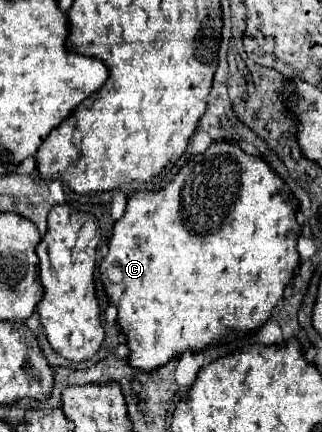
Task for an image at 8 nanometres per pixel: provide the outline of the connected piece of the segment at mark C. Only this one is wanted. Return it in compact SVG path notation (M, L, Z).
M216 141L212 143L204 153L196 155L188 165L184 165L172 179L172 183L150 189L150 191L136 191L128 197L126 213L114 223L114 233L108 243L108 255L100 263L102 283L112 303L118 305L118 325L128 337L128 349L130 349L130 365L138 367L142 371L152 371L154 367L160 367L168 363L172 357L180 357L184 351L196 351L204 349L212 341L220 339L228 331L248 331L258 329L264 325L264 321L270 317L270 311L274 305L282 299L284 287L290 283L290 279L296 273L296 267L300 265L300 255L296 251L296 241L300 237L300 223L296 221L296 209L294 205L288 205L288 187L286 181L266 163L262 157L244 153L238 143L234 141Z

